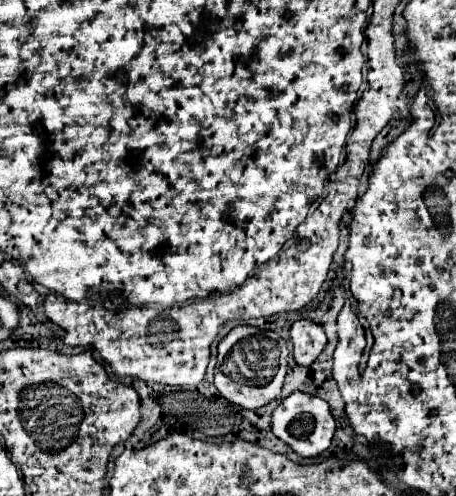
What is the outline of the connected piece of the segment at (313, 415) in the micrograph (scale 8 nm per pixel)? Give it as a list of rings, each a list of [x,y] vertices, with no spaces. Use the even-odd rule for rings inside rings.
[[[297,390],[297,392],[289,394],[287,398],[283,398],[281,404],[275,408],[273,420],[271,420],[271,430],[279,440],[289,444],[293,452],[297,452],[303,458],[311,458],[311,456],[319,456],[321,452],[325,452],[329,448],[331,438],[335,434],[335,418],[331,416],[329,404],[325,400]]]

